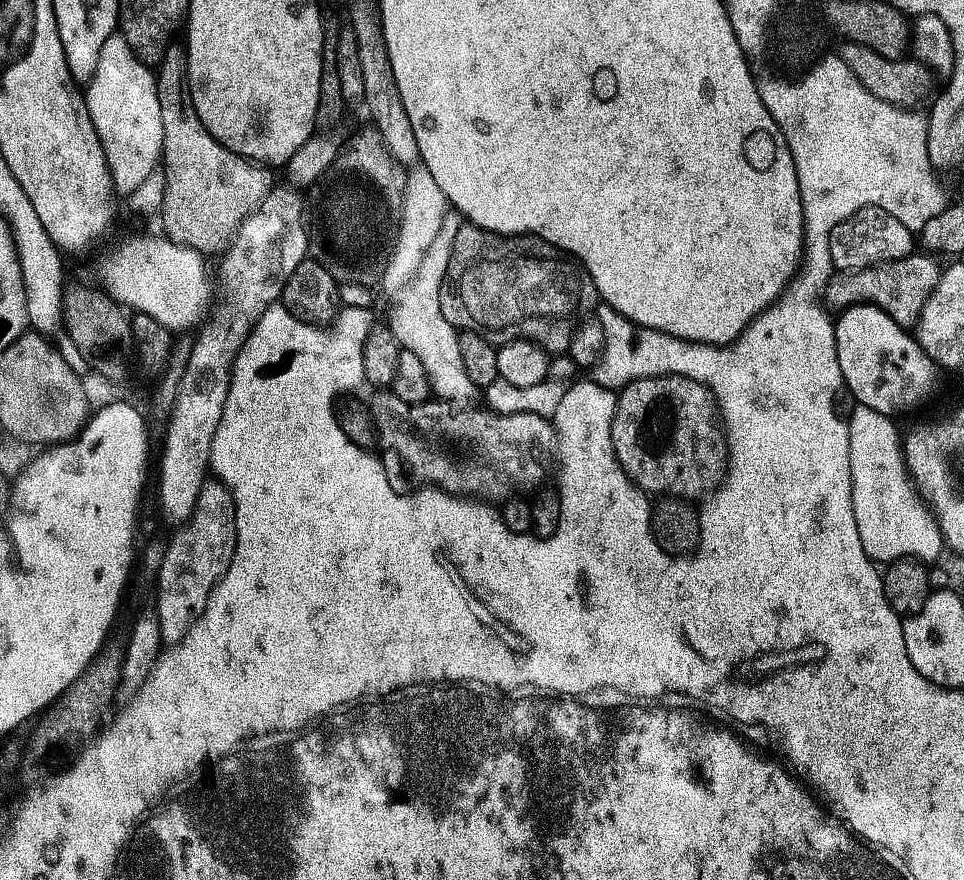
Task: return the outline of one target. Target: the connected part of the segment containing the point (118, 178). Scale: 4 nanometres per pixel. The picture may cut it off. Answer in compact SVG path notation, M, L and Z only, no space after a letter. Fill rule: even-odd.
M123 35L110 37L102 50L102 58L98 58L98 70L86 88L86 99L90 118L98 130L98 138L108 159L108 169L112 171L112 187L119 195L121 192L124 198L129 198L161 167L164 155L164 110L160 101L160 86L153 69L137 56Z

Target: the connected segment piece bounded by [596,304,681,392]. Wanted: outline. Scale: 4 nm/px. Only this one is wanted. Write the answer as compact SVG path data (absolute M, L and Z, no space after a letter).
M601 305L596 312L597 321L603 326L604 330L604 343L606 357L604 363L604 372L602 383L604 387L620 392L631 385L634 381L646 379L661 379L673 373L676 364L680 364L680 360L676 360L676 352L672 352L672 344L679 344L680 339L675 336L664 336L663 333L656 332L652 329L643 329L641 332L639 327L632 323L631 320L626 319L620 312L614 310L608 305Z

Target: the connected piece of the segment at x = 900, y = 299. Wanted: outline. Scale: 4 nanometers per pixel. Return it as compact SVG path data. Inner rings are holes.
M921 254L922 256L909 255L903 260L897 260L891 266L880 266L880 276L876 276L876 266L869 266L865 268L868 276L863 276L860 271L856 275L860 278L858 280L854 277L856 284L853 284L849 279L843 285L844 292L852 299L852 302L860 300L860 293L868 292L868 296L872 296L869 304L879 307L882 304L888 304L888 308L892 308L892 313L888 316L894 318L894 322L898 322L904 328L909 330L915 329L916 325L920 323L920 315L926 306L926 302L930 298L932 291L938 286L940 281L940 273L942 271L941 265L936 265L931 255ZM876 296L880 296L876 304Z

